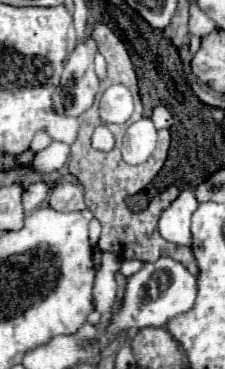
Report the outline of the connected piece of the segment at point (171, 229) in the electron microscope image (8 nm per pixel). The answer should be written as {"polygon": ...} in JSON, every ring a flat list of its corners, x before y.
{"polygon":[[181,190,181,194,161,212,157,228,161,238,173,244,191,246,191,232,189,222,191,214,197,210,199,202,195,200,193,190]]}

